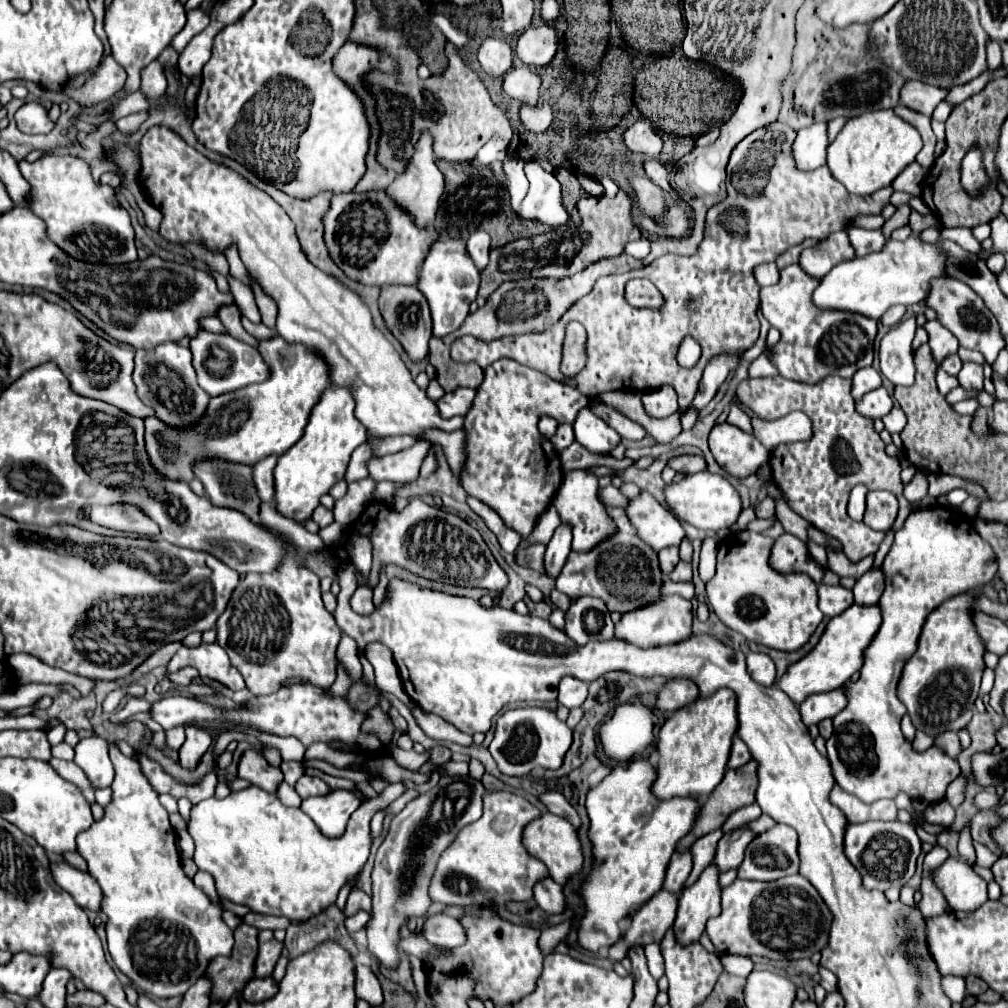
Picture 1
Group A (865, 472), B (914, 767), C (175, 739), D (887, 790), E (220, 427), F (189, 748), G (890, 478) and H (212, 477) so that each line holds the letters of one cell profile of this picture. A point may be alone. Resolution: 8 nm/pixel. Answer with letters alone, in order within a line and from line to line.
A G
B D
C
E
F
H

